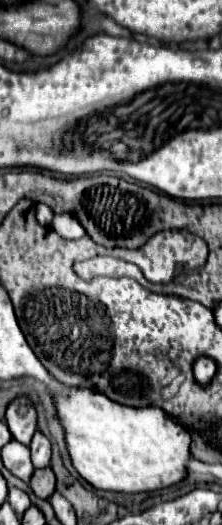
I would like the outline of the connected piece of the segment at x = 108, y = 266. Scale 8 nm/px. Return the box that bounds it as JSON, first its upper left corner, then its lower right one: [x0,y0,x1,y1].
[75,256,163,294]

